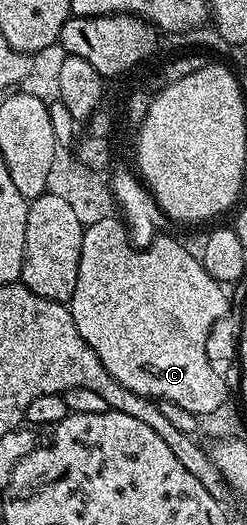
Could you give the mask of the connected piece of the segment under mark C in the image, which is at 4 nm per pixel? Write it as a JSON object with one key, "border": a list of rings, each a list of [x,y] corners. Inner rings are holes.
{"border":[[[117,215],[83,227],[80,270],[76,274],[76,290],[68,302],[68,307],[72,314],[72,322],[76,322],[76,330],[80,330],[80,338],[84,338],[84,342],[88,342],[88,346],[92,346],[92,350],[96,350],[96,358],[100,358],[100,362],[104,362],[104,370],[108,370],[108,374],[112,374],[112,378],[116,378],[116,382],[120,382],[120,386],[141,396],[149,397],[155,402],[175,403],[201,418],[210,411],[216,410],[221,403],[228,399],[227,386],[224,380],[221,380],[219,375],[212,370],[205,350],[208,334],[212,330],[213,324],[228,311],[228,305],[226,305],[228,292],[223,285],[212,278],[212,274],[208,274],[208,270],[202,262],[188,254],[181,239],[173,240],[172,237],[164,235],[166,234],[158,234],[147,248],[135,248],[125,223]]]}

